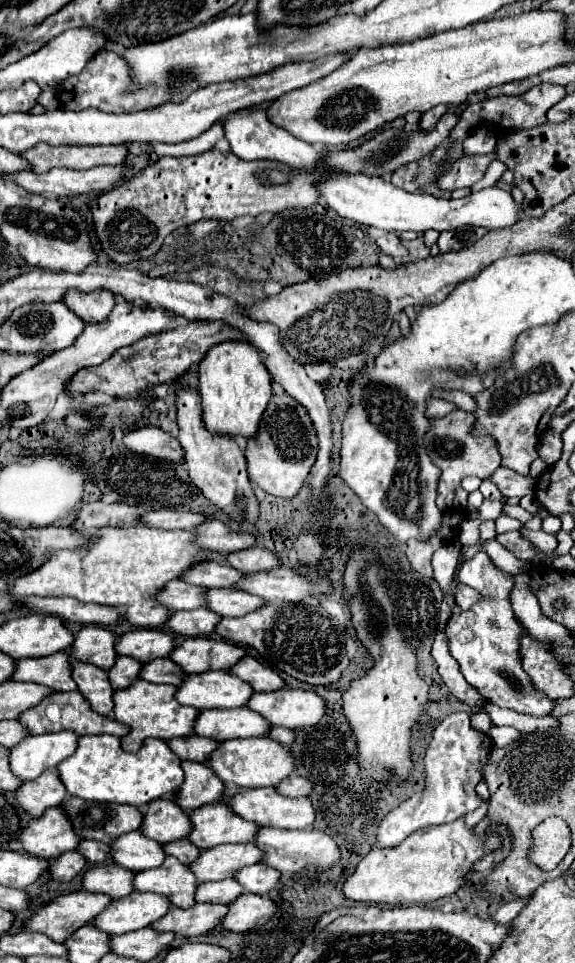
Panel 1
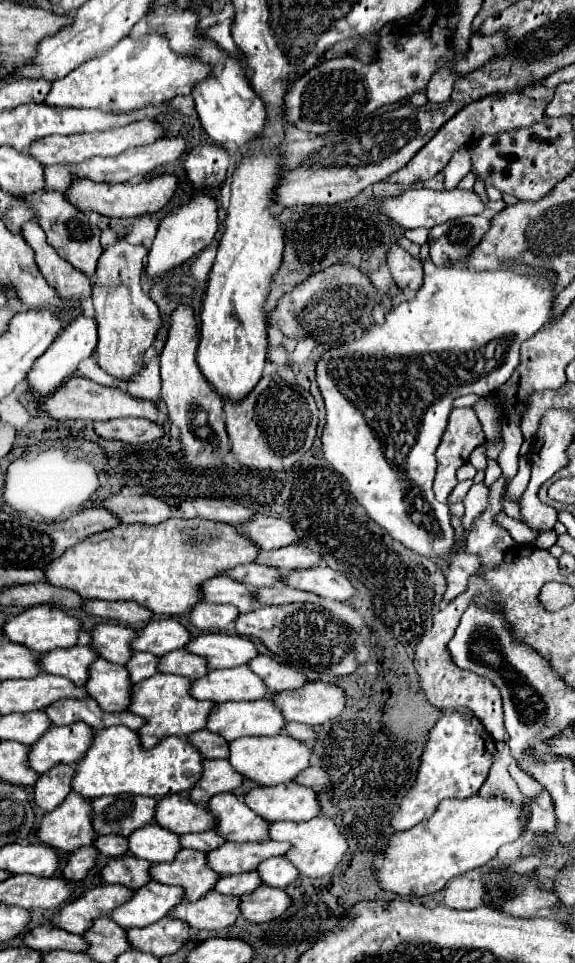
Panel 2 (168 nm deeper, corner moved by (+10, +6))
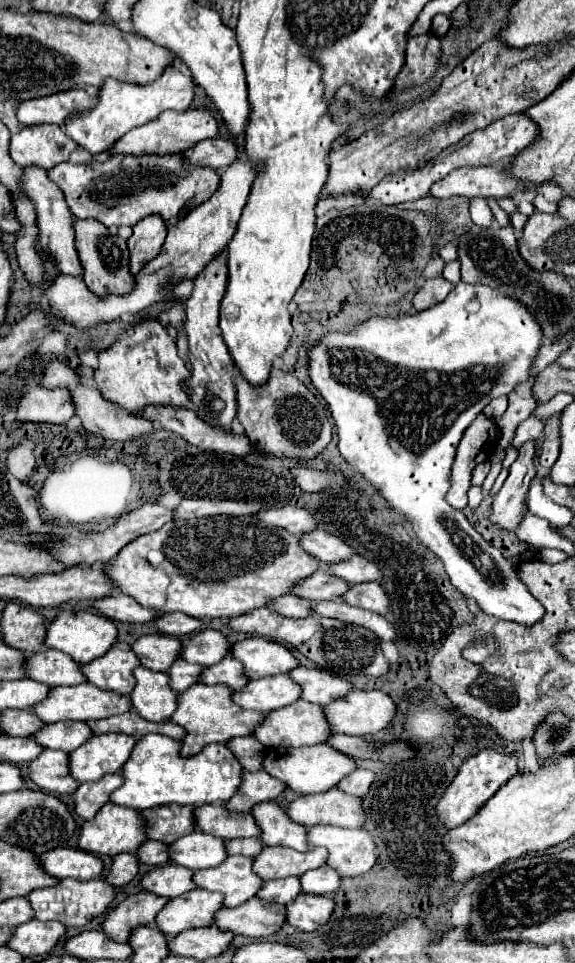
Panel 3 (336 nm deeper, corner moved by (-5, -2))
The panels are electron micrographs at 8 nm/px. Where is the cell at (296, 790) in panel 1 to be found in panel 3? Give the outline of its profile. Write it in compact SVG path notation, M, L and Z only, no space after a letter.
M357 768L351 776L347 776L347 780L341 780L339 788L343 792L353 794L353 796L365 796L369 792L369 788L371 788L373 782L375 782L375 772Z

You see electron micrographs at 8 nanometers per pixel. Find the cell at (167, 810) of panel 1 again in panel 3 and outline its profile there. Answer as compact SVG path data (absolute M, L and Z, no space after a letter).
M205 804L195 808L195 824L199 830L219 836L223 840L259 836L261 832L261 828L257 826L251 814L231 812L219 804L209 804L209 806Z

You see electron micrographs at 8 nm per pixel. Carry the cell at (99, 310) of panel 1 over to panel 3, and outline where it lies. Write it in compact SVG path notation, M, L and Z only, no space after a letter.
M23 168L25 176L23 176L23 188L25 192L29 192L29 196L33 198L35 206L37 206L37 224L39 224L39 244L45 250L45 246L49 248L49 252L53 254L55 264L59 266L59 270L63 274L71 274L77 276L81 272L81 262L75 250L75 228L73 228L73 216L67 208L67 202L63 200L63 192L59 192L55 188L55 184L51 184L47 172L43 172L41 168Z

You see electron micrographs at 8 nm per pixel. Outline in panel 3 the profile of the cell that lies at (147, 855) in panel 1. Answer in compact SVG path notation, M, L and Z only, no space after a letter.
M195 830L175 844L169 846L169 856L171 862L187 866L191 870L203 870L203 868L213 868L227 858L227 848L225 840L205 834L201 830Z

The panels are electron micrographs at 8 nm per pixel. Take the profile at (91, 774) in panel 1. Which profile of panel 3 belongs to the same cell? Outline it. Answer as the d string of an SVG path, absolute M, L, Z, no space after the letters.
M147 734L135 746L131 760L123 766L125 784L111 794L111 802L145 810L163 804L223 804L237 794L243 782L243 766L227 744L211 744L199 756L183 758L181 742L161 734Z

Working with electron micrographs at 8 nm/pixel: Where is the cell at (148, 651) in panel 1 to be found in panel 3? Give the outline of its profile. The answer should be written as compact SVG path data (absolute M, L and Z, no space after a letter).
M205 628L183 640L183 660L203 666L213 666L231 654L233 644L219 630Z

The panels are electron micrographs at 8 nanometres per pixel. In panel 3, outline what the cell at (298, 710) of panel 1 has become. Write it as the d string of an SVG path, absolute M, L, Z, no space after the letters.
M381 690L349 692L343 700L335 700L327 708L327 720L337 734L375 734L395 718L395 702Z

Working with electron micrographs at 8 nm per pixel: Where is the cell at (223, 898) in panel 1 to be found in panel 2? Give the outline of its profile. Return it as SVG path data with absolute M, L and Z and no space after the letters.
M244 872L244 874L234 874L234 876L220 876L212 890L220 892L220 894L242 896L242 894L252 892L260 884L262 882L260 882L258 872Z

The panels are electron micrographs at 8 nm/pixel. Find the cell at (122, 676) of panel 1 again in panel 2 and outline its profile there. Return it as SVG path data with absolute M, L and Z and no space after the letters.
M134 652L130 660L126 662L126 670L132 684L156 674L156 666L158 666L158 656L148 654L148 652Z

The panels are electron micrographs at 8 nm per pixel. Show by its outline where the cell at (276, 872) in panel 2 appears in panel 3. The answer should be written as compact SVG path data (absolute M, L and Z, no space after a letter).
M331 866L305 872L299 880L303 880L303 892L307 894L333 894L341 884L341 876Z

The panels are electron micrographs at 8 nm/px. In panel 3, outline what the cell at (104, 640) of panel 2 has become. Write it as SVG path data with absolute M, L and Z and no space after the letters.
M149 634L133 644L133 652L139 656L141 666L155 672L167 672L181 654L181 640L165 634Z

